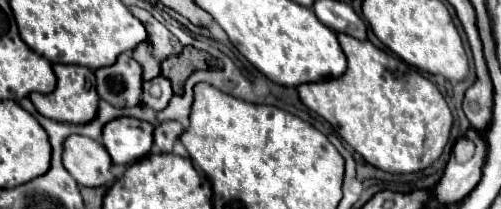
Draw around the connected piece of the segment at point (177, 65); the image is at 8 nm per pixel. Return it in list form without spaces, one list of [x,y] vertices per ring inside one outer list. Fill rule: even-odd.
[[[185,47],[179,55],[175,57],[167,57],[161,63],[161,75],[165,79],[171,81],[173,85],[173,93],[181,93],[183,91],[183,83],[185,79],[197,71],[197,69],[207,69],[207,61],[205,61],[205,53],[197,51],[195,47]]]

